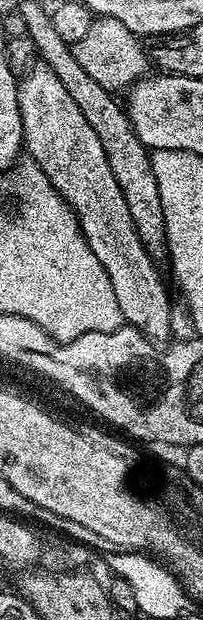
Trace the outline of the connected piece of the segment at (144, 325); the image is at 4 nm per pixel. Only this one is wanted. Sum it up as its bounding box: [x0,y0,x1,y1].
[17,64,173,340]

